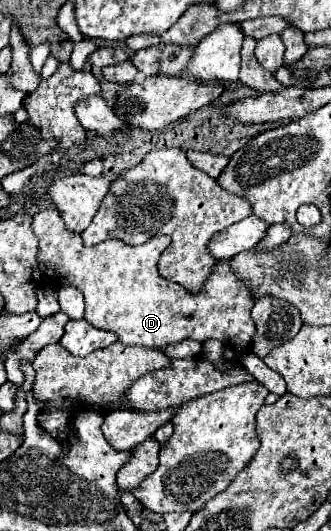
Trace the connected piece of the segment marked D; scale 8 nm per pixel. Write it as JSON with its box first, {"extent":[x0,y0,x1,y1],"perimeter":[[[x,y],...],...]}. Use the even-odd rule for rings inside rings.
{"extent":[32,209,256,353],"perimeter":[[[58,209],[38,211],[34,215],[32,229],[34,229],[36,237],[40,239],[38,263],[42,263],[46,281],[54,287],[64,287],[64,285],[78,287],[86,297],[86,315],[84,315],[86,321],[98,329],[114,331],[118,335],[118,341],[122,341],[126,345],[144,345],[144,347],[152,347],[156,351],[164,351],[164,347],[180,343],[184,339],[194,339],[194,341],[202,343],[202,341],[214,337],[214,339],[220,339],[224,345],[232,347],[234,351],[244,353],[250,347],[252,337],[256,333],[254,321],[250,317],[250,311],[254,305],[254,295],[252,295],[252,289],[248,289],[246,283],[236,277],[236,271],[232,271],[228,259],[216,261],[216,267],[208,275],[202,291],[194,295],[188,289],[184,289],[180,283],[176,283],[172,279],[164,279],[158,273],[158,259],[164,251],[164,237],[156,237],[140,247],[126,245],[120,239],[108,239],[94,247],[86,247],[78,233],[72,233],[64,227],[62,213]]]}

